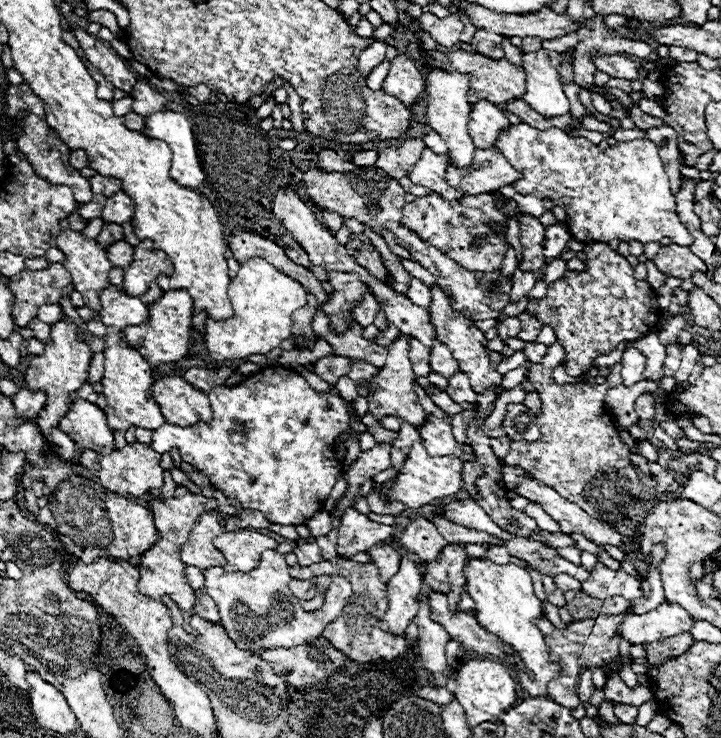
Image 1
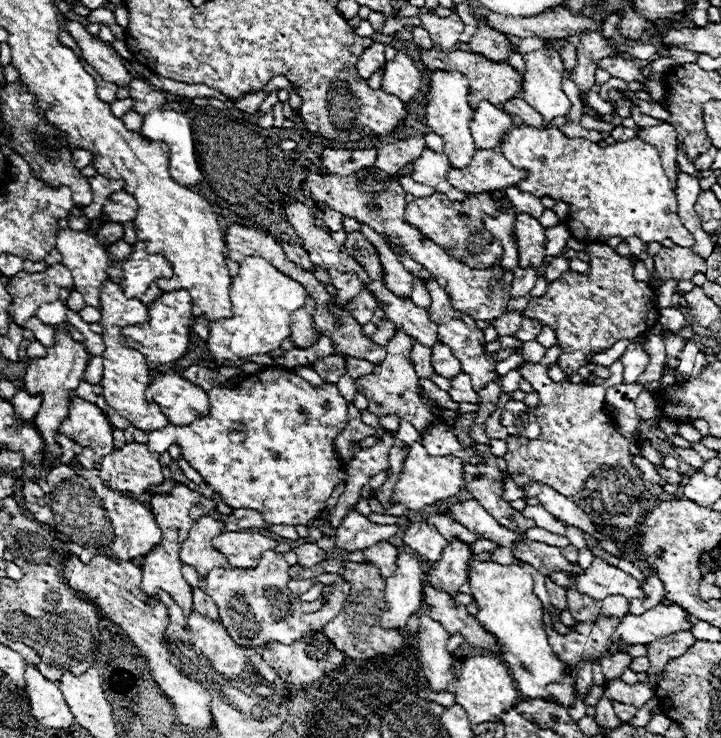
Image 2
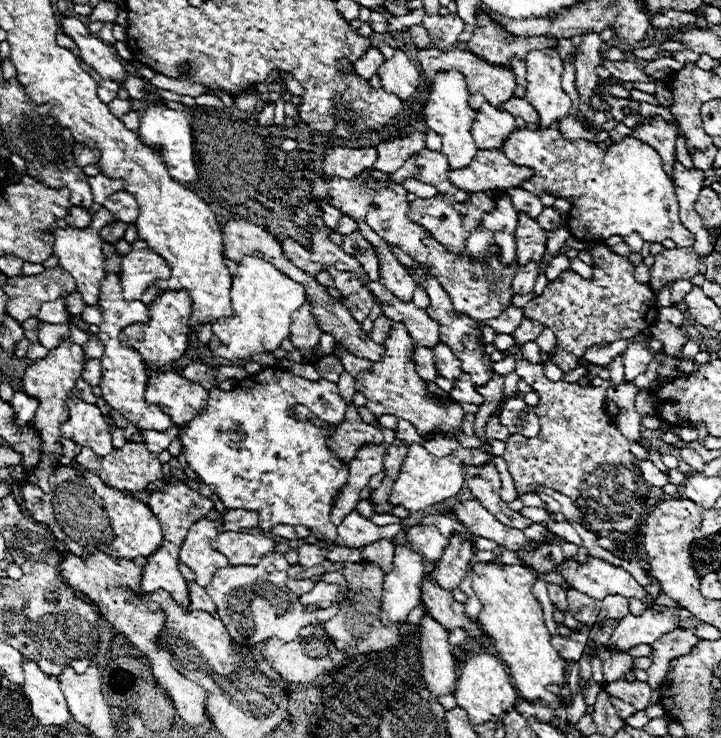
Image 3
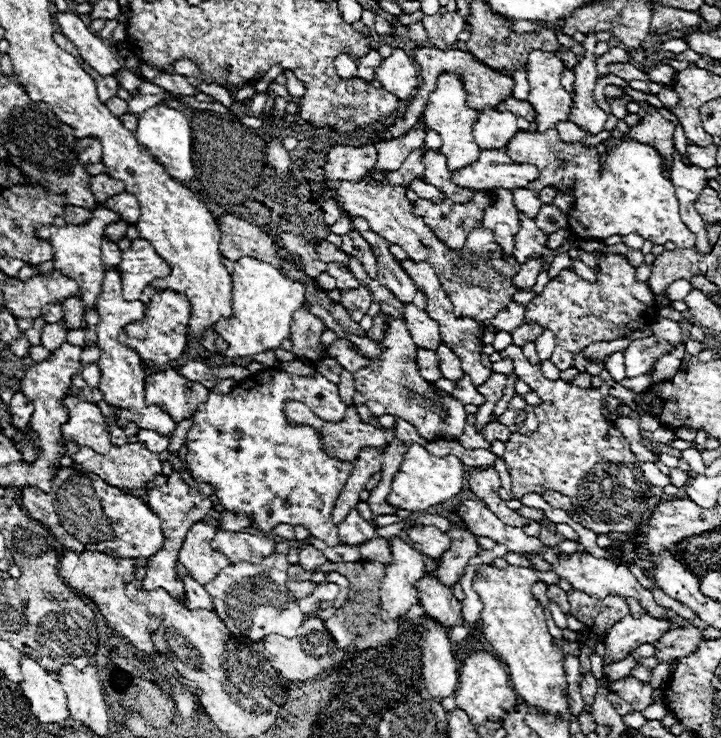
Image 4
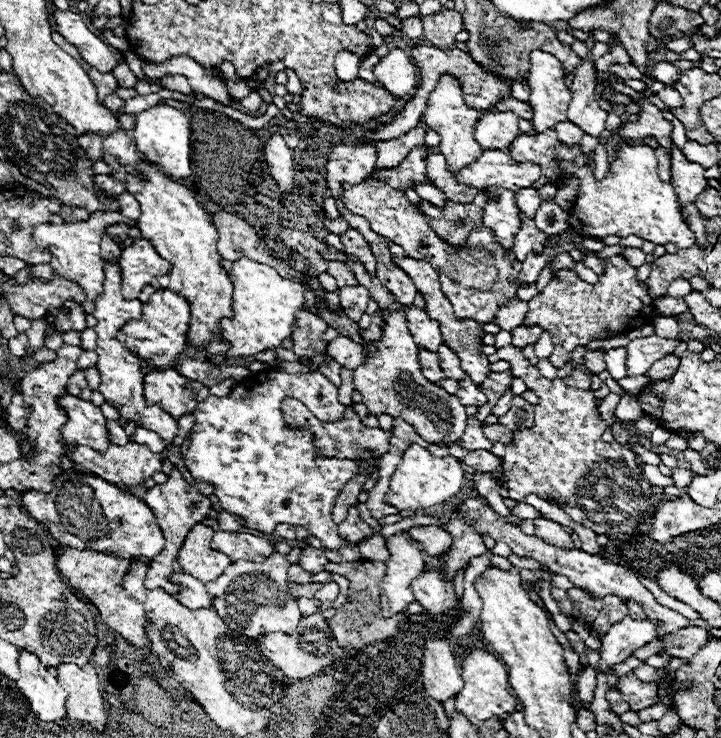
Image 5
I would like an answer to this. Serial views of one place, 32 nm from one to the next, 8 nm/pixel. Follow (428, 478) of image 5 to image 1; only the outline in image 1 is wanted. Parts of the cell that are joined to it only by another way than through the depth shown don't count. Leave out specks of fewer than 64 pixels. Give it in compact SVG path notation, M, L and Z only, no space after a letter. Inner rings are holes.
M414 442L408 458L404 462L404 468L398 474L396 484L392 486L390 500L402 502L408 508L422 508L426 504L432 504L436 498L446 498L462 490L462 460L456 456L428 456L426 448L420 442Z

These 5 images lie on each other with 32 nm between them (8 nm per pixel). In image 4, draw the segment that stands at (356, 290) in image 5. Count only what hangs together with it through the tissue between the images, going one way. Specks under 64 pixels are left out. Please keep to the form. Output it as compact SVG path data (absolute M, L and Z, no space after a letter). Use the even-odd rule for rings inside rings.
M364 286L352 288L352 290L344 290L342 298L340 298L340 304L348 310L350 318L356 320L356 322L360 322L362 316L368 312L370 302L372 302L372 296Z

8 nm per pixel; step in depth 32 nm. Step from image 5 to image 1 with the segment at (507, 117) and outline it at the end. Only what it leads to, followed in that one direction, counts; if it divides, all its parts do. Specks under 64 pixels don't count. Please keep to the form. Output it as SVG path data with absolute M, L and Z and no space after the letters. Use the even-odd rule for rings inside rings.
M480 100L472 106L470 132L476 148L494 148L500 136L500 130L506 130L510 120L506 114L488 100Z

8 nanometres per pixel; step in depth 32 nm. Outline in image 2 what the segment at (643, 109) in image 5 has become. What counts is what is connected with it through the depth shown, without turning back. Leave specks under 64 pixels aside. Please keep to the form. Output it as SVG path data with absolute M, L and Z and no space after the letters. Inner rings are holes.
M660 120L656 126L638 128L638 138L656 146L656 150L662 156L664 170L668 172L668 178L672 180L672 186L676 188L676 166L678 166L678 162L676 162L676 144L678 144L676 128L672 128L670 124Z

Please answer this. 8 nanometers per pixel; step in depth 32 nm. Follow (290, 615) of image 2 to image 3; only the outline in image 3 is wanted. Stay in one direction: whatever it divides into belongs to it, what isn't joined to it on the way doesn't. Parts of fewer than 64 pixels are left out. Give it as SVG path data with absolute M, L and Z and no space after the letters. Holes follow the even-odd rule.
M270 552L262 556L260 564L248 566L228 566L216 572L216 576L206 586L206 592L212 596L212 602L216 604L216 614L226 624L228 634L238 644L258 644L264 642L268 636L280 636L282 640L294 640L298 636L298 630L304 628L310 622L324 624L338 612L338 604L334 602L330 608L317 609L310 614L300 610L298 598L286 588L286 570L288 562L284 554Z

